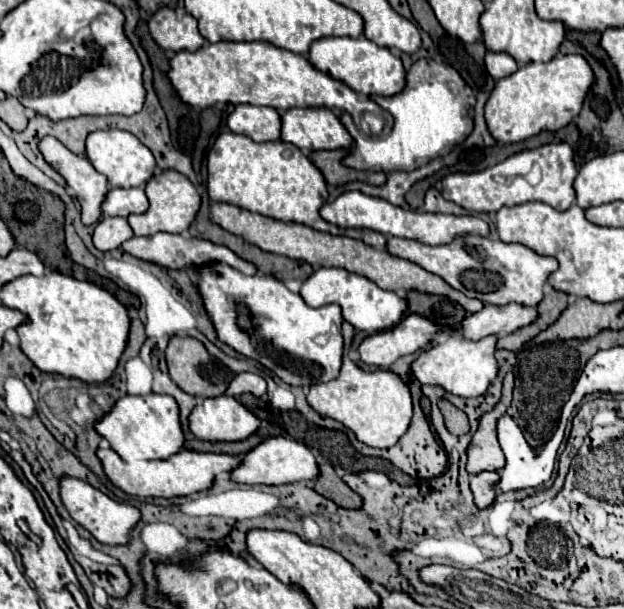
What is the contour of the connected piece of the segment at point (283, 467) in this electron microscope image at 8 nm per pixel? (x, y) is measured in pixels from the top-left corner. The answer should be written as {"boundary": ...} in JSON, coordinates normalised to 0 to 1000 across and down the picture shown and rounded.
{"boundary":[[[446,716],[446,719],[423,722],[417,732],[401,739],[397,745],[391,745],[388,762],[378,772],[372,772],[372,788],[388,791],[388,795],[439,798],[439,795],[465,795],[465,791],[481,791],[481,788],[500,791],[510,785],[510,778],[513,778],[510,755],[490,729],[468,722],[468,719]]]}

